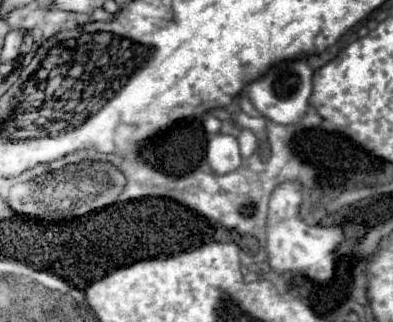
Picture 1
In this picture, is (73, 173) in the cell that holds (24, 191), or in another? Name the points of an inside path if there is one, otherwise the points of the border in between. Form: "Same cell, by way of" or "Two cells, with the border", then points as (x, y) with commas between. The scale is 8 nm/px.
Same cell, by way of (51, 198)

